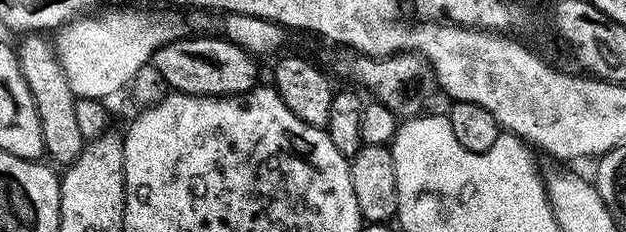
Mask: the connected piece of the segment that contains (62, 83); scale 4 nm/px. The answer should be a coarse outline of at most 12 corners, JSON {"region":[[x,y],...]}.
{"region":[[28,35],[20,70],[47,156],[74,164],[86,144],[77,96],[51,40]]}

